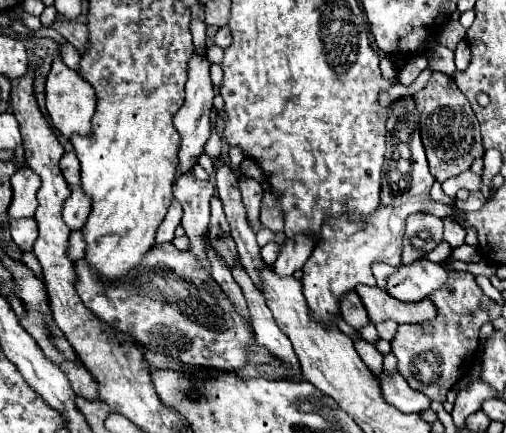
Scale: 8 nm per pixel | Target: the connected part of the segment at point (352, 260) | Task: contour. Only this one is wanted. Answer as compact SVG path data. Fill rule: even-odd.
M412 98L398 100L394 112L386 122L386 128L388 128L386 160L384 160L384 174L382 174L382 198L378 210L370 218L366 218L364 224L352 222L346 216L328 218L330 222L324 224L320 242L316 244L312 256L304 264L302 288L310 308L310 318L324 326L338 326L340 300L344 294L354 290L358 284L376 286L374 276L370 272L372 262L386 260L388 264L394 266L402 264L400 260L402 234L404 234L404 222L410 214L426 212L438 218L446 218L454 214L452 204L434 202L430 198L430 188L436 180L428 170L428 160L418 130L418 110Z

